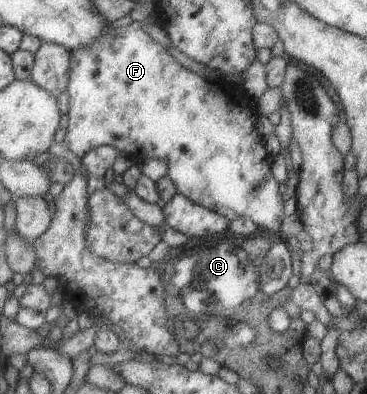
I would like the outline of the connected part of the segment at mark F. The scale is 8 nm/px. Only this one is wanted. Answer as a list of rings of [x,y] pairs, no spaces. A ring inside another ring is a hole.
[[[133,21],[128,26],[119,26],[113,28],[107,36],[103,34],[97,42],[93,42],[91,46],[83,46],[83,48],[75,48],[71,50],[71,77],[69,80],[68,94],[70,95],[70,110],[66,117],[66,137],[64,142],[69,150],[71,150],[79,158],[85,157],[91,150],[100,148],[101,146],[113,146],[117,148],[124,156],[139,162],[145,159],[158,159],[166,161],[168,164],[168,176],[173,180],[173,186],[176,193],[184,195],[185,198],[191,199],[193,203],[199,204],[207,208],[207,210],[215,211],[216,214],[227,218],[228,221],[237,218],[249,218],[257,227],[265,228],[271,232],[280,231],[281,218],[283,218],[284,198],[279,195],[278,183],[270,172],[271,157],[268,148],[264,145],[264,140],[257,130],[255,130],[255,118],[258,111],[256,102],[253,101],[241,88],[240,85],[228,82],[223,83],[219,80],[207,80],[199,76],[195,72],[183,68],[177,63],[177,60],[169,54],[167,47],[162,46],[159,42],[155,42],[143,28],[144,24]]]

